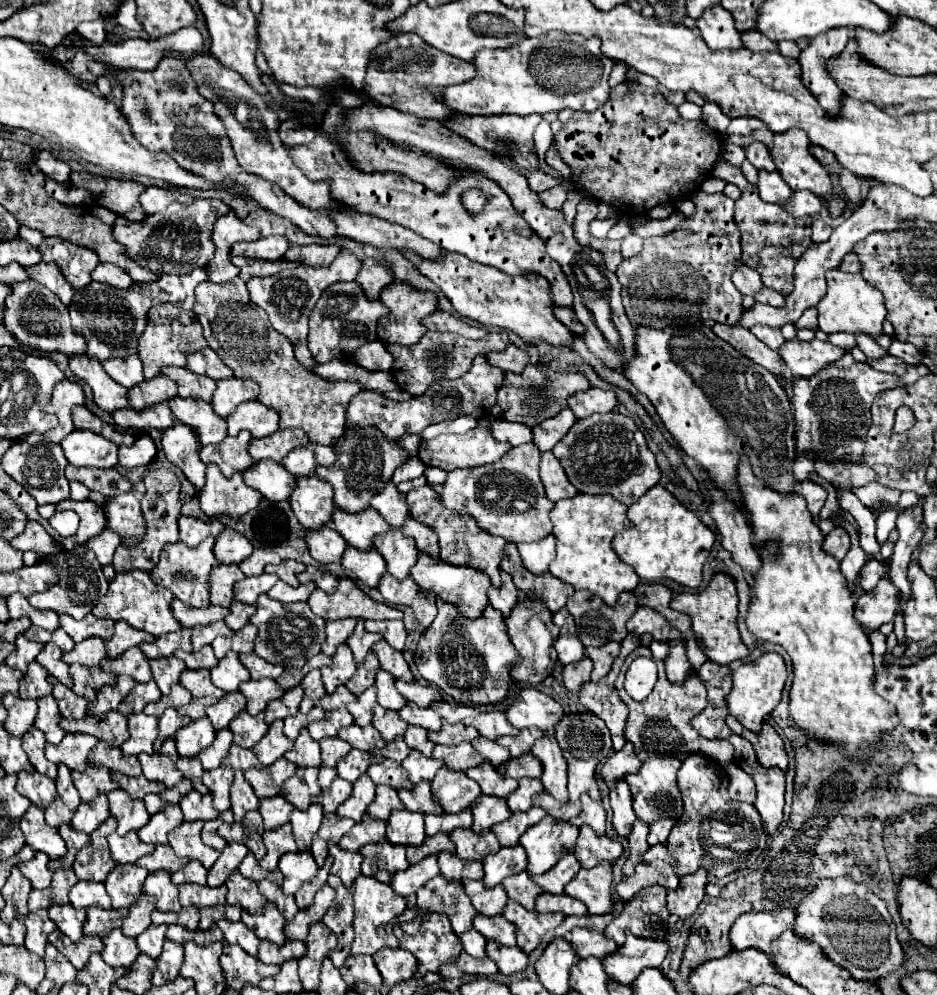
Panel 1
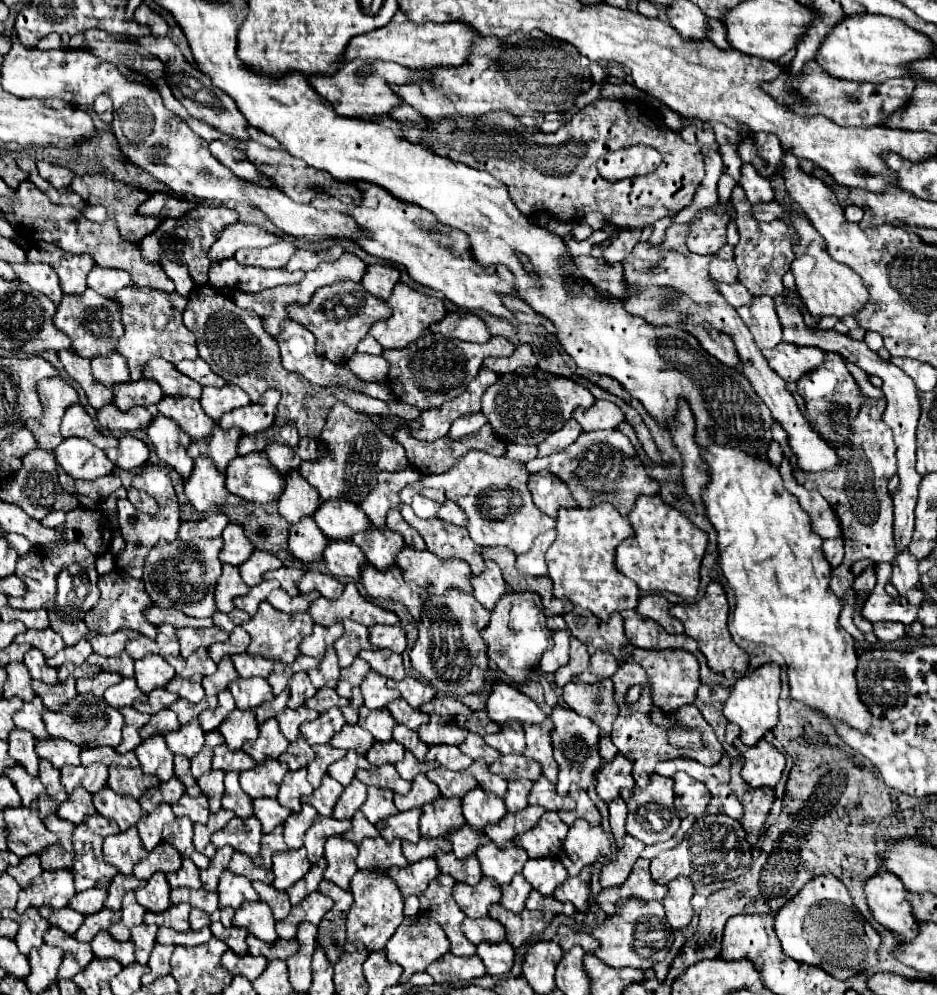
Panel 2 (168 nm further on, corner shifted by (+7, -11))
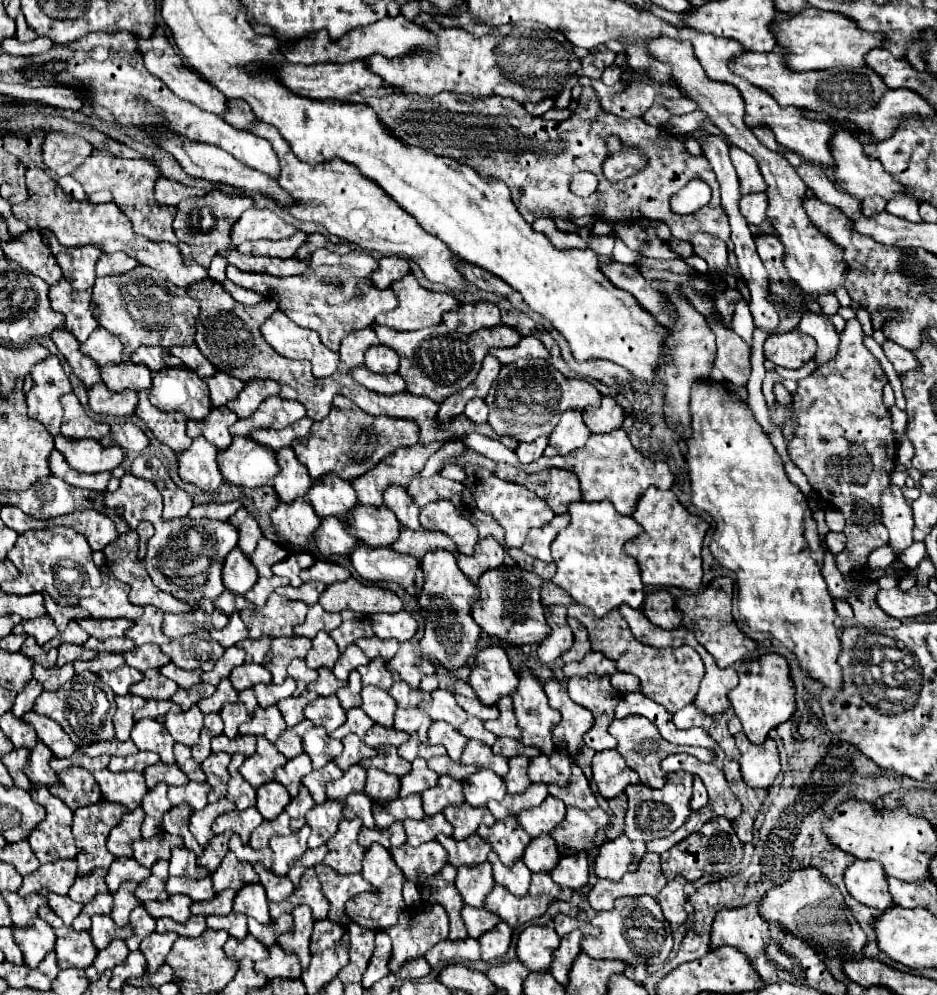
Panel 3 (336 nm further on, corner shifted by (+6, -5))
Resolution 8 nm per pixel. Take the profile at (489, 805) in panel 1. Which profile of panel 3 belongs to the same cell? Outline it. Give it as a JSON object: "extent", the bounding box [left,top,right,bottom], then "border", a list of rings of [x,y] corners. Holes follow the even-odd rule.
{"extent":[463,769,507,807],"border":[[[481,769],[471,777],[467,777],[467,781],[463,781],[463,793],[469,805],[483,807],[489,799],[501,801],[507,789],[505,789],[505,781],[495,771]]]}

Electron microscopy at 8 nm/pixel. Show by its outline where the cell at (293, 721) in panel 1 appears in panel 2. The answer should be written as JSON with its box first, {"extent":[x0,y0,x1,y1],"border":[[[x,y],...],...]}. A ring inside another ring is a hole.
{"extent":[278,707,308,743],"border":[[[298,707],[298,709],[284,709],[282,713],[278,713],[278,723],[280,723],[280,731],[282,735],[292,743],[294,739],[298,739],[300,735],[300,725],[306,721],[308,717],[308,709],[306,707]]]}

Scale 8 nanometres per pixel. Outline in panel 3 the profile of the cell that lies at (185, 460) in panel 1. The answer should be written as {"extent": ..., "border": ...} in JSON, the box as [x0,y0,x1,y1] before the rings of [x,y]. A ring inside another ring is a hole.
{"extent":[135,391,191,453],"border":[[[139,391],[139,405],[135,407],[135,415],[145,421],[145,425],[153,431],[153,435],[169,445],[175,453],[185,451],[191,445],[191,439],[185,433],[185,425],[187,425],[187,417],[183,417],[183,413],[163,413],[159,409],[155,409],[149,401],[147,401],[147,391]]]}

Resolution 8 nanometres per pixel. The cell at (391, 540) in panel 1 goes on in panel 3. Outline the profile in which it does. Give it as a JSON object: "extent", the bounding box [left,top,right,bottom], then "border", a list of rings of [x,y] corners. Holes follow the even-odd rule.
{"extent":[345,505,401,547],"border":[[[355,505],[355,511],[347,517],[345,529],[371,547],[389,547],[399,537],[401,525],[395,513],[385,505],[379,505],[379,509],[371,509],[371,505]]]}

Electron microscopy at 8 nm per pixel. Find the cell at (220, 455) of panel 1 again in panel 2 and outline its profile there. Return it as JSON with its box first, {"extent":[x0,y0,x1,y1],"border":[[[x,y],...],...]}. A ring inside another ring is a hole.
{"extent":[188,425,242,471],"border":[[[218,425],[214,429],[214,433],[210,435],[210,439],[204,441],[196,441],[188,445],[188,455],[192,459],[196,459],[198,455],[208,455],[214,465],[218,467],[218,471],[226,471],[228,463],[238,455],[236,447],[238,447],[238,439],[242,437],[242,431],[238,429],[230,429],[230,431],[222,431]]]}

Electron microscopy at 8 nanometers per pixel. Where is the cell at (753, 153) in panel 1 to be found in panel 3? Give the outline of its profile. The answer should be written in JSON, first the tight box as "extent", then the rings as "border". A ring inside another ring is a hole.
{"extent":[751,127,779,151],"border":[[[759,127],[759,129],[751,129],[751,131],[755,133],[755,137],[757,137],[767,149],[771,149],[771,151],[779,151],[779,145],[777,145],[775,135],[771,133],[771,129],[767,129],[767,127]]]}

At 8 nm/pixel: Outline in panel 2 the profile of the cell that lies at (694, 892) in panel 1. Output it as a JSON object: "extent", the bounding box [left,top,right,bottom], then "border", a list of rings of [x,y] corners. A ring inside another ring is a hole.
{"extent":[662,877,694,929],"border":[[[678,877],[668,883],[668,895],[664,897],[662,905],[666,909],[666,921],[672,929],[682,929],[690,923],[694,911],[690,899],[694,895],[694,885],[688,877]]]}

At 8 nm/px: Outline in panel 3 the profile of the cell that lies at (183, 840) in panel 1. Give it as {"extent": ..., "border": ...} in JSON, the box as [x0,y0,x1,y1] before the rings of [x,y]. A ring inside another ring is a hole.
{"extent":[163,805,203,855],"border":[[[175,805],[171,811],[163,815],[163,829],[171,835],[181,835],[185,847],[195,851],[195,855],[201,855],[203,849],[189,831],[189,817],[191,817],[191,805]]]}

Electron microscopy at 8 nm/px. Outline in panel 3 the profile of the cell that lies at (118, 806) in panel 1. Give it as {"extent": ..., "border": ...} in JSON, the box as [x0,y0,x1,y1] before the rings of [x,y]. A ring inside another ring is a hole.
{"extent":[93,769,147,811],"border":[[[101,769],[99,773],[93,775],[107,801],[121,803],[131,811],[141,805],[141,799],[147,793],[147,785],[141,773],[127,773],[127,771],[111,773],[109,769]]]}

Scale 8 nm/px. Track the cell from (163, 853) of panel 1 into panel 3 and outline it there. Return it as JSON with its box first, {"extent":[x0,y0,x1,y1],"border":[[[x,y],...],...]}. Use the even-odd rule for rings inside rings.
{"extent":[133,831,183,867],"border":[[[165,831],[157,833],[151,839],[139,839],[133,843],[133,859],[139,865],[153,867],[159,859],[169,859],[173,847],[183,847],[183,839],[179,835],[169,835]]]}

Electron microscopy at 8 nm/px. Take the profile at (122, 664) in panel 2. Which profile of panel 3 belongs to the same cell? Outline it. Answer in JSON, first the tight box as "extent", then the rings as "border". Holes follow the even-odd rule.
{"extent":[83,636,135,653],"border":[[[125,636],[111,637],[108,638],[107,641],[99,641],[99,639],[95,639],[95,637],[89,637],[83,647],[95,649],[95,651],[99,651],[99,653],[101,653],[101,651],[107,651],[107,653],[124,653],[132,650],[135,644],[131,639]]]}

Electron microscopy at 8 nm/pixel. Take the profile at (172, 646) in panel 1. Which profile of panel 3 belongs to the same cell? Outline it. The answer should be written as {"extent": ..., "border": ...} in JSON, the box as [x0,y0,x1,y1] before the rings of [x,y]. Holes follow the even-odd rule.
{"extent":[125,605,169,645],"border":[[[145,605],[143,617],[139,617],[139,621],[135,621],[135,625],[125,635],[129,639],[133,639],[135,645],[143,645],[143,643],[163,645],[169,639],[163,635],[161,623],[163,623],[163,611],[153,607],[153,605]]]}

